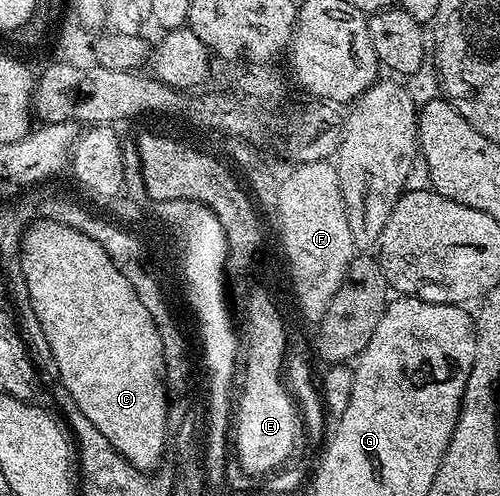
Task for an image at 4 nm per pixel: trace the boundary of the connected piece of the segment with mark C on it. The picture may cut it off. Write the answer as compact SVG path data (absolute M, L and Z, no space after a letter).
M38 219L30 223L21 238L21 273L31 298L31 306L39 318L41 333L55 354L60 382L71 394L75 406L87 414L91 426L111 442L123 458L142 470L150 470L165 452L165 431L171 414L159 403L159 390L165 385L167 355L161 346L163 337L152 321L131 282L121 273L107 250L87 233L57 222Z

